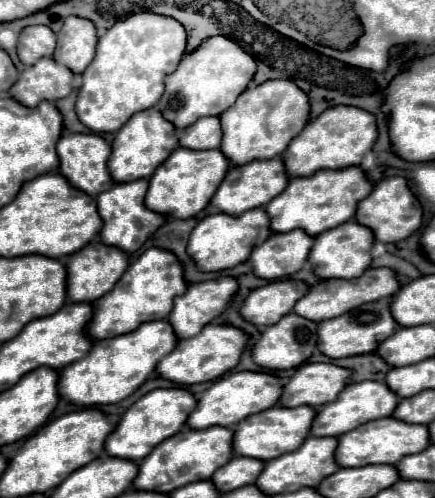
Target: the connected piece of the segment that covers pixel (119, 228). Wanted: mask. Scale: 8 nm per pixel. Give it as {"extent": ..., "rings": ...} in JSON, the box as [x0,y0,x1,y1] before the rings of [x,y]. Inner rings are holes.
{"extent":[96,179,166,253],"rings":[[[136,179],[136,181],[128,181],[128,183],[118,183],[118,185],[114,185],[114,189],[108,189],[106,193],[100,193],[96,197],[98,213],[100,213],[102,221],[104,221],[100,239],[106,245],[120,247],[126,253],[136,253],[146,243],[146,239],[158,227],[162,227],[166,223],[166,217],[164,215],[160,215],[156,211],[150,211],[144,205],[146,191],[148,191],[148,181],[146,179]]]}

